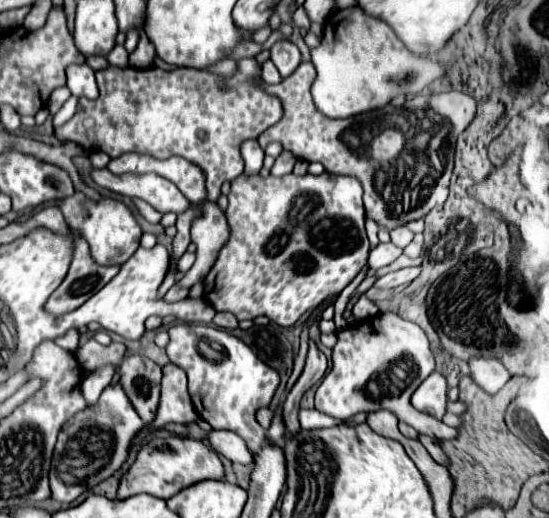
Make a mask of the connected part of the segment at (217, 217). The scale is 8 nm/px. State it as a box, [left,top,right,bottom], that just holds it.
[176,202,230,288]

